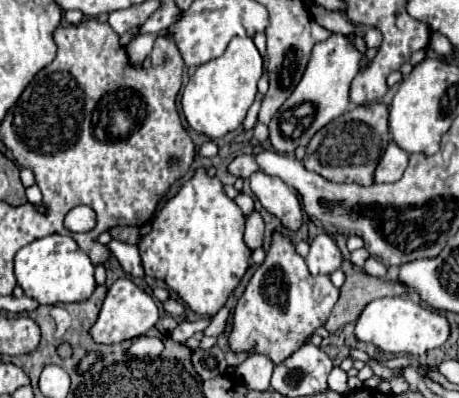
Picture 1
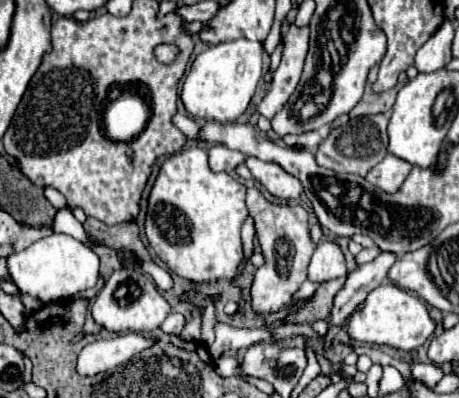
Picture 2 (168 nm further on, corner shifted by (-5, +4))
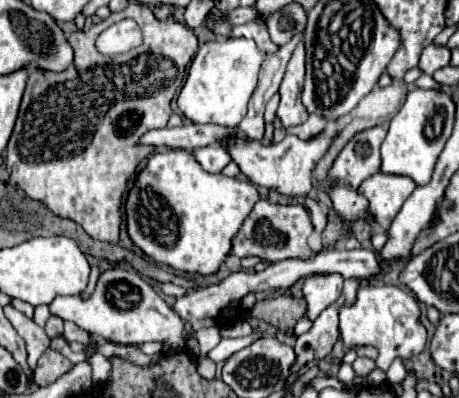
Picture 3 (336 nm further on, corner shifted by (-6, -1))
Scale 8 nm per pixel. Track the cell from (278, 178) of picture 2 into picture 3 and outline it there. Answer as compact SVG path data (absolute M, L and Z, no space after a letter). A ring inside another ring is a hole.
M285 136L279 144L261 144L257 140L233 140L227 150L233 158L233 162L241 168L241 172L257 186L265 186L271 190L277 190L283 196L307 196L313 188L311 182L311 170L315 162L327 152L331 140L323 136L315 136L309 142L299 140L297 136Z

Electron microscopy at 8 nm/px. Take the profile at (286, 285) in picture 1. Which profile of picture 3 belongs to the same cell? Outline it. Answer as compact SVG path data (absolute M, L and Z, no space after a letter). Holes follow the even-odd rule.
M259 200L253 206L247 220L243 222L243 228L237 232L231 252L247 252L249 256L257 256L269 264L283 262L289 258L307 260L313 256L313 250L307 246L307 238L311 232L313 232L313 224L305 206L299 204L279 206L279 204L271 204L269 200Z

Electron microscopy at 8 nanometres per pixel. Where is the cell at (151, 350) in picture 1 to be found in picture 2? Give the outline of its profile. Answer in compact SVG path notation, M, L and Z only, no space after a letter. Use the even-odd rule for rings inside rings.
M140 333L116 335L112 339L98 339L88 343L78 357L78 373L80 375L98 375L116 370L125 365L136 353L152 347L154 339L144 337Z

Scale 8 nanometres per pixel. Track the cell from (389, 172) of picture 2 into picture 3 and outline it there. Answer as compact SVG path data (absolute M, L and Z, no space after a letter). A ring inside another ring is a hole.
M377 172L371 178L363 180L359 190L369 200L371 214L375 216L375 222L383 228L389 228L391 220L403 206L403 202L411 196L415 190L415 182L409 176L395 176Z

